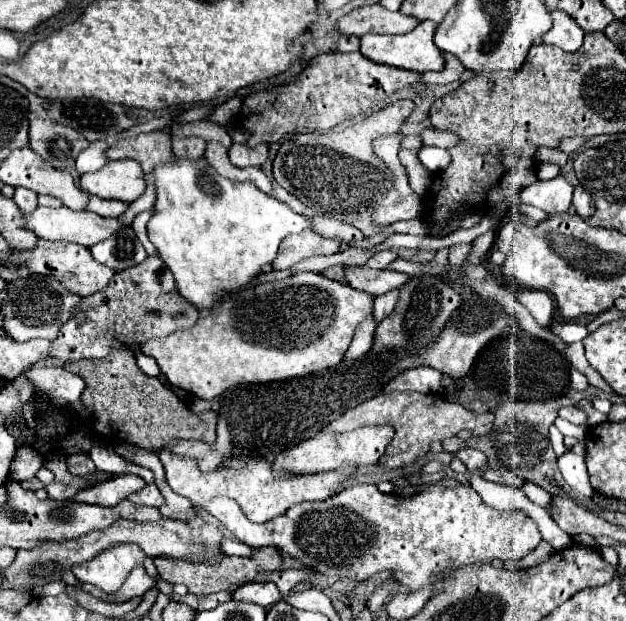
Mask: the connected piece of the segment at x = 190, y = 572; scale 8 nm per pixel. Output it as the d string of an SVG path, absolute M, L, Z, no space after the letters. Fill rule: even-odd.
M262 547L262 549L252 549L252 557L228 557L222 555L214 563L196 563L196 561L182 561L182 559L168 559L168 557L154 557L154 565L160 573L160 577L172 585L184 583L188 587L188 593L194 595L210 595L224 591L234 585L246 585L252 581L258 573L268 573L268 571L278 571L282 569L282 555L278 553L276 547Z

